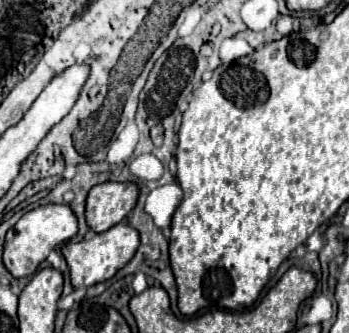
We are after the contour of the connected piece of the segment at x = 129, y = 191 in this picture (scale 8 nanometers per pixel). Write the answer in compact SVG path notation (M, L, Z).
M105 181L95 185L87 197L87 225L95 233L103 233L113 225L121 223L123 217L135 207L139 197L139 187L135 183L115 183Z

